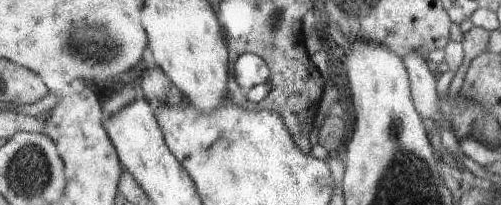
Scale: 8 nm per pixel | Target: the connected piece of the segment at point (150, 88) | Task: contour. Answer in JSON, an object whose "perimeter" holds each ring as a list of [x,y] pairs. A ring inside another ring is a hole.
{"perimeter":[[[160,67],[148,68],[142,74],[141,89],[143,97],[152,99],[156,103],[170,103],[176,105],[182,101],[182,93],[170,81],[170,77]]]}

